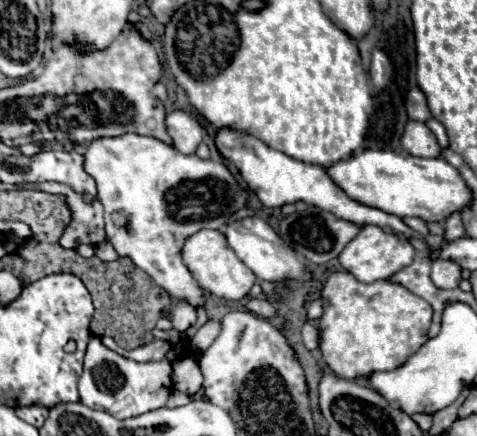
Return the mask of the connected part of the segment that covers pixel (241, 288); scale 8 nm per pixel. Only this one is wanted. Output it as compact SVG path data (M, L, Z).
M200 230L196 234L192 234L182 248L182 260L186 264L186 268L192 272L194 280L210 294L216 294L224 300L242 300L252 284L256 282L254 272L232 252L232 248L228 246L226 238L222 232L218 230Z

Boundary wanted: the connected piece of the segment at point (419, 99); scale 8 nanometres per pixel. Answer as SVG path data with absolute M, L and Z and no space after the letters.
M412 88L406 96L406 112L410 120L416 122L426 122L430 120L430 112L428 112L428 104L426 104L426 96L424 92L420 92L420 88Z

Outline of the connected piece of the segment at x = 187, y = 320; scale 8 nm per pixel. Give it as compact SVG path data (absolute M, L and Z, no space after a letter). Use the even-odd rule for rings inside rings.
M178 302L178 306L170 314L170 322L172 322L174 330L186 332L196 322L196 310L186 302Z

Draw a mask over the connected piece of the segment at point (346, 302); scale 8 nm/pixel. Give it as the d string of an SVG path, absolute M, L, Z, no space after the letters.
M344 270L332 272L324 282L320 300L324 306L324 312L318 320L320 350L328 368L340 378L356 380L356 378L368 378L372 372L378 372L378 370L382 372L394 370L400 364L404 364L406 358L412 356L428 340L426 332L432 320L432 306L396 282L376 280L372 284L362 284L350 272L344 272Z

